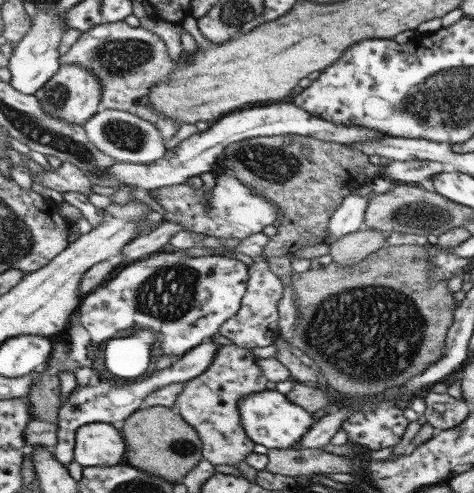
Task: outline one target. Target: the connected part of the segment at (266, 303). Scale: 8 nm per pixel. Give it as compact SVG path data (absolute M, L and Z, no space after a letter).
M265 255L254 258L253 264L249 265L249 280L242 307L235 316L232 316L221 326L219 334L228 338L233 343L243 348L259 348L259 346L271 346L281 336L279 330L279 300L283 298L283 281L273 272L270 262Z

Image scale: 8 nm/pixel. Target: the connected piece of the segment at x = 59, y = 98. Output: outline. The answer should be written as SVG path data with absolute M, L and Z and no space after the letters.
M68 64L62 66L61 70L55 73L51 81L45 84L45 87L41 88L36 96L41 108L47 114L60 118L60 120L66 120L69 124L85 125L99 112L99 104L102 104L103 98L103 85L92 70L78 64Z

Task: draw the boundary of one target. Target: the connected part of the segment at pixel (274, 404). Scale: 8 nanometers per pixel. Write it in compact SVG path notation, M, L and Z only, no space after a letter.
M276 388L247 395L238 402L238 407L242 412L243 429L246 430L247 435L256 444L263 445L267 449L293 448L307 434L307 429L315 424L313 414L296 405Z

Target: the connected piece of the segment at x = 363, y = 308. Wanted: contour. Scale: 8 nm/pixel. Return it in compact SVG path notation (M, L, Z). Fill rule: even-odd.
M385 245L351 266L343 266L331 261L328 265L321 266L320 268L307 269L304 272L295 273L292 276L292 286L295 292L298 321L293 324L292 330L289 335L286 336L286 340L291 346L302 350L303 353L309 356L313 365L322 372L322 376L327 380L327 384L339 393L359 394L359 396L370 397L371 395L380 394L383 390L401 386L412 376L423 372L428 366L431 366L441 358L444 340L450 328L450 324L452 323L455 300L451 295L452 292L449 290L448 283L445 281L430 283L428 270L430 270L430 268L425 246Z

